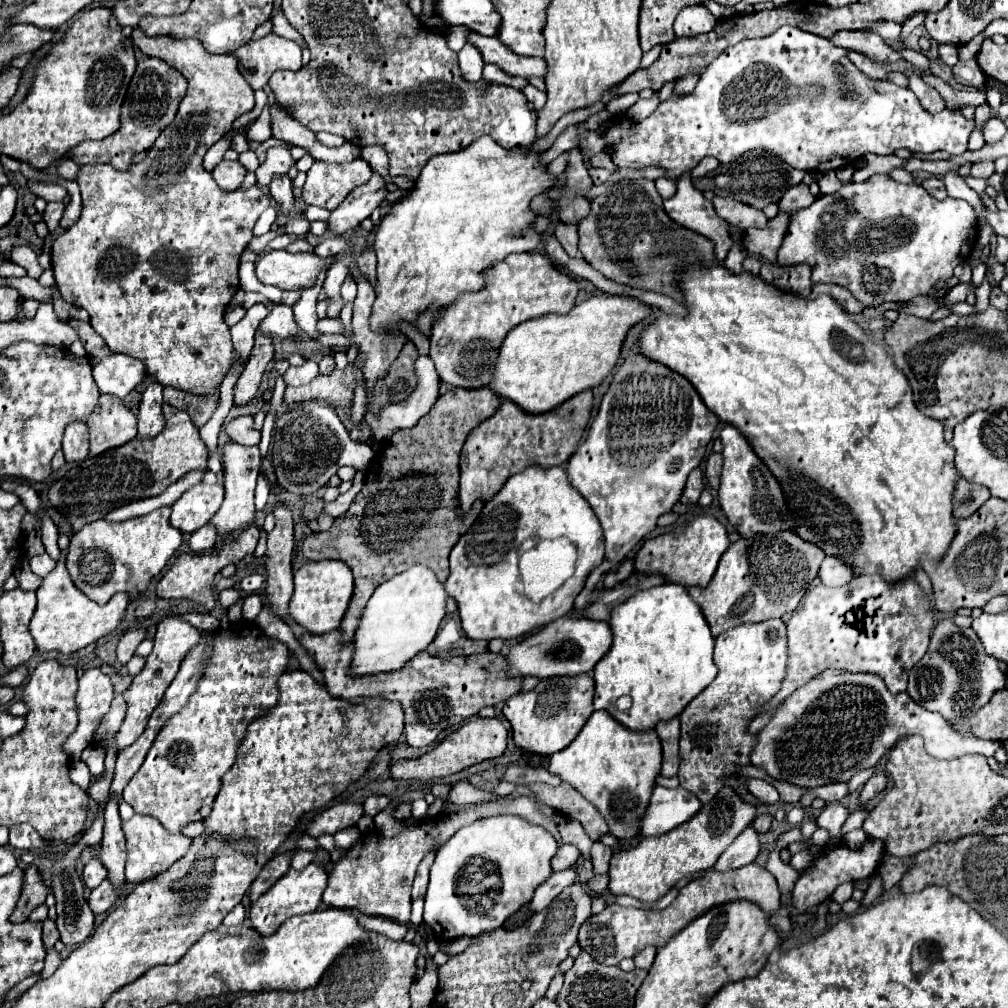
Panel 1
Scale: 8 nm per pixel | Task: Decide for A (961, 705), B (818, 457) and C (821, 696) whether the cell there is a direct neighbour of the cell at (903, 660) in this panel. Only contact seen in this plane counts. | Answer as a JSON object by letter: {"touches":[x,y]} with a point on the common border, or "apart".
{"A":{"touches":[923,656]},"B":{"touches":[884,577]},"C":{"touches":[848,672]}}

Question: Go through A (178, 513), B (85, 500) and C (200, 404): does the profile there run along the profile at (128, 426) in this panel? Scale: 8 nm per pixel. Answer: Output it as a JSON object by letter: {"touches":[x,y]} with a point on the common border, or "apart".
{"A":"apart","B":{"touches":[111,449]},"C":"apart"}

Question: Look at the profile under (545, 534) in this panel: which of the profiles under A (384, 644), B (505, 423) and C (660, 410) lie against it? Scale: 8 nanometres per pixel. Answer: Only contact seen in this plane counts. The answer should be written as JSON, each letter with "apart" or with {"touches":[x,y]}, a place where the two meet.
{"A":{"touches":[445,590]},"B":{"touches":[522,471]},"C":{"touches":[599,525]}}

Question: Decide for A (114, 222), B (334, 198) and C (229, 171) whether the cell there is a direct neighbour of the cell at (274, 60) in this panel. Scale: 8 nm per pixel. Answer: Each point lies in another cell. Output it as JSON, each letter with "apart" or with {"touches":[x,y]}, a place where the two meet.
{"A":{"touches":[241,73]},"B":"apart","C":"apart"}

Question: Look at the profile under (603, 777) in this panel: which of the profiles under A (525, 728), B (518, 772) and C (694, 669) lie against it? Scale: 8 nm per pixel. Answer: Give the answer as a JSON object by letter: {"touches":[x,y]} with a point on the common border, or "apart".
{"A":{"touches":[575,736]},"B":{"touches":[555,774]},"C":{"touches":[621,723]}}

